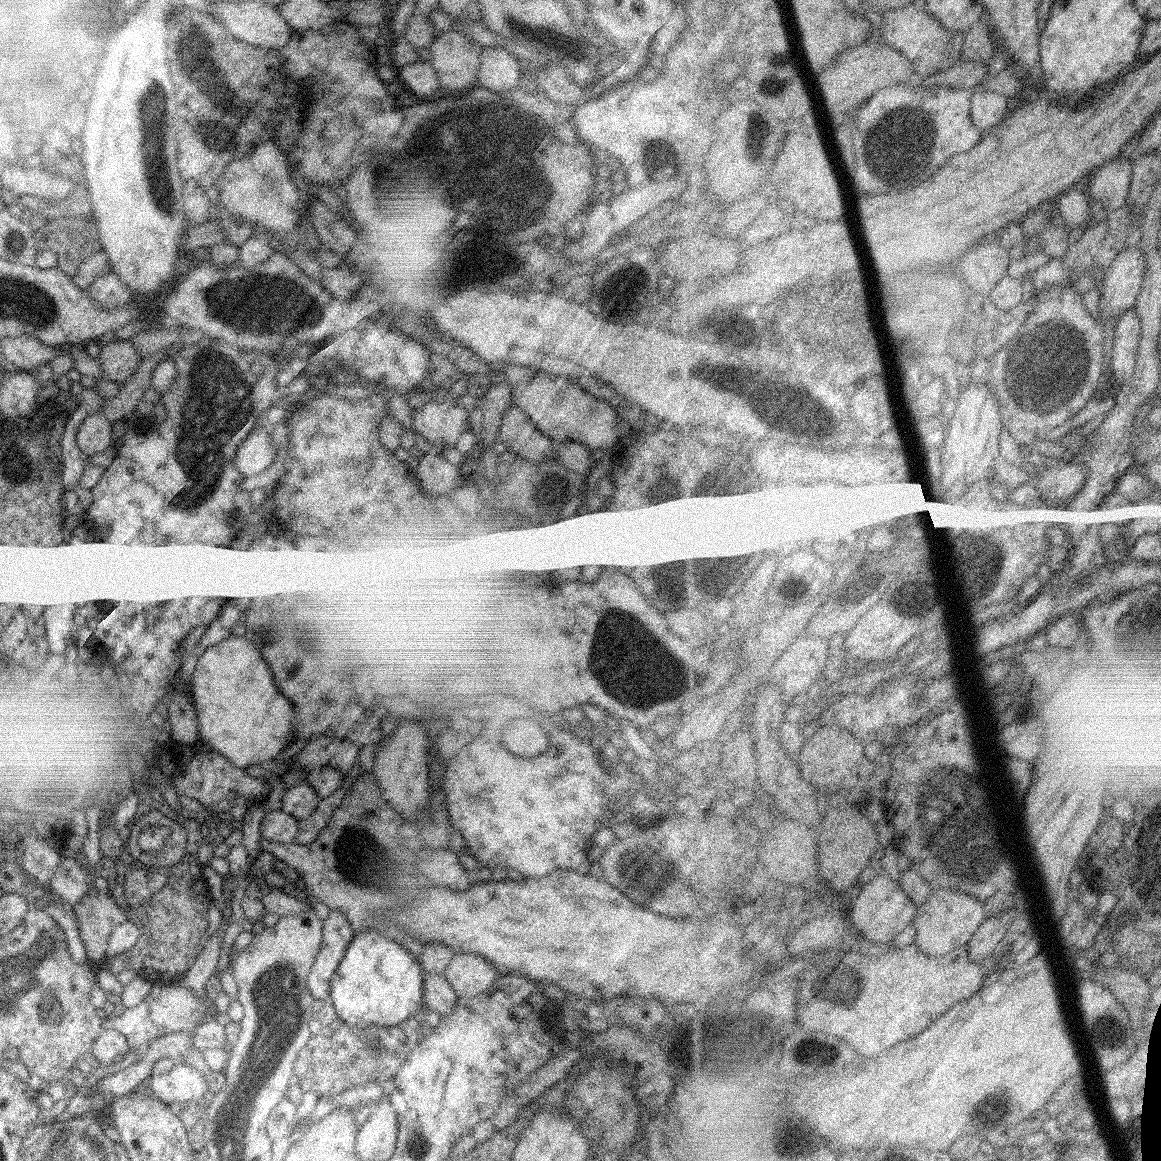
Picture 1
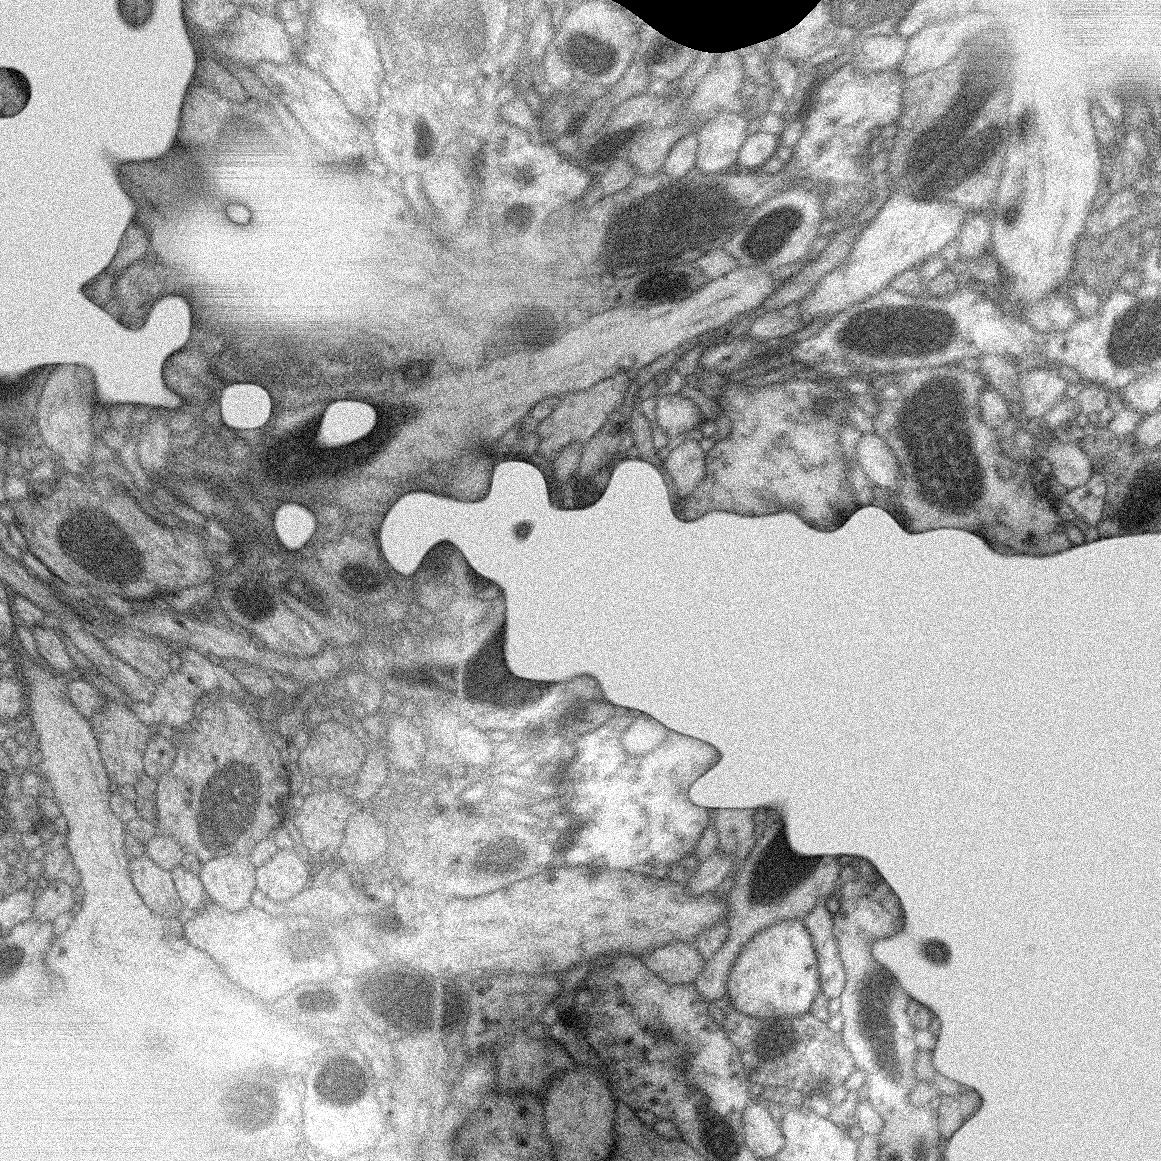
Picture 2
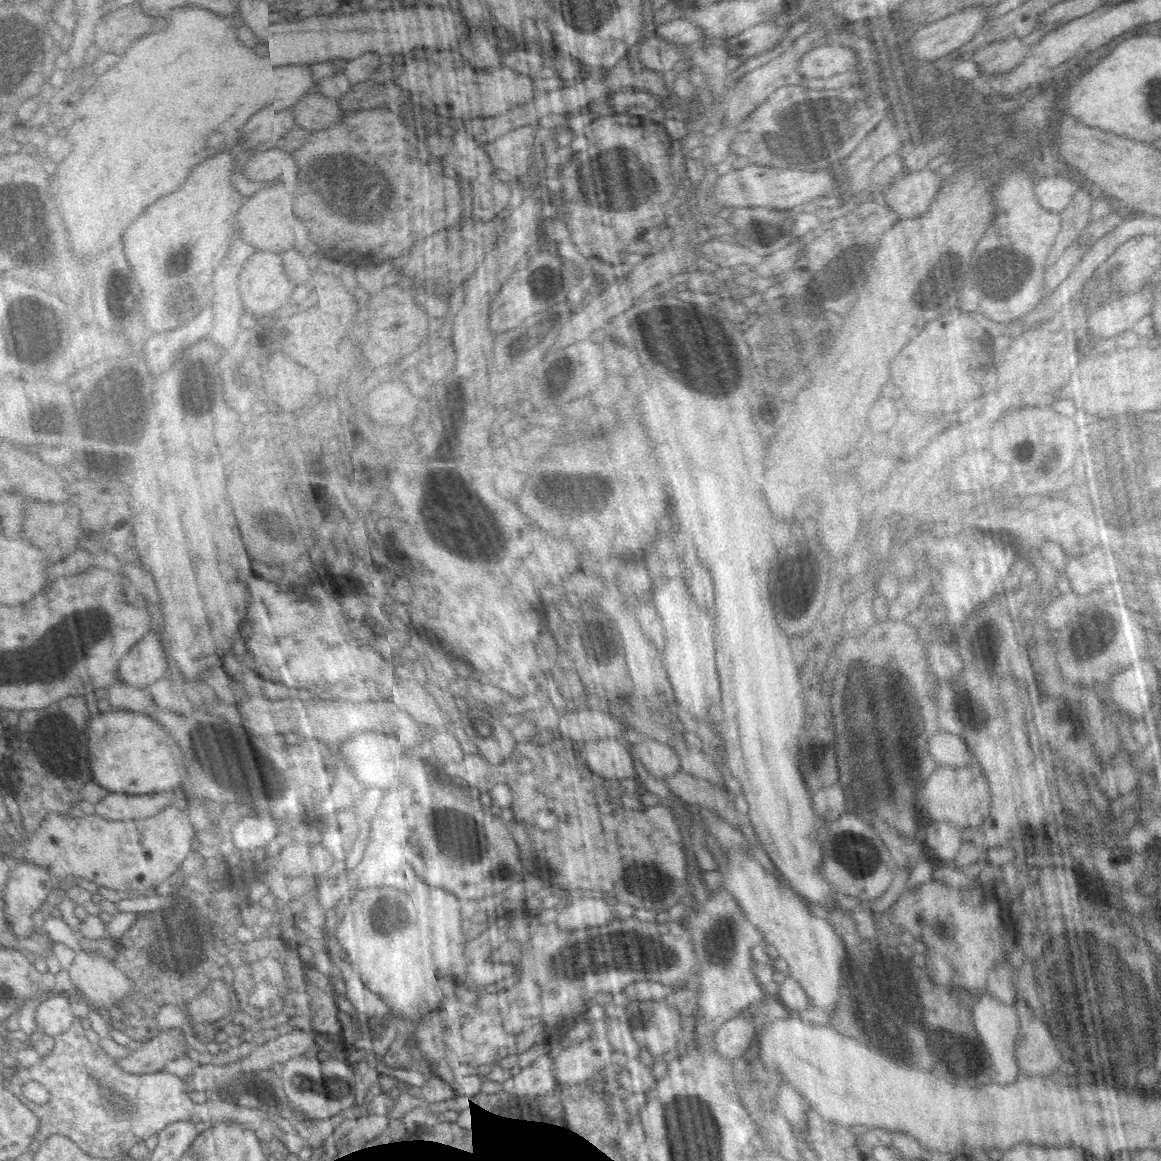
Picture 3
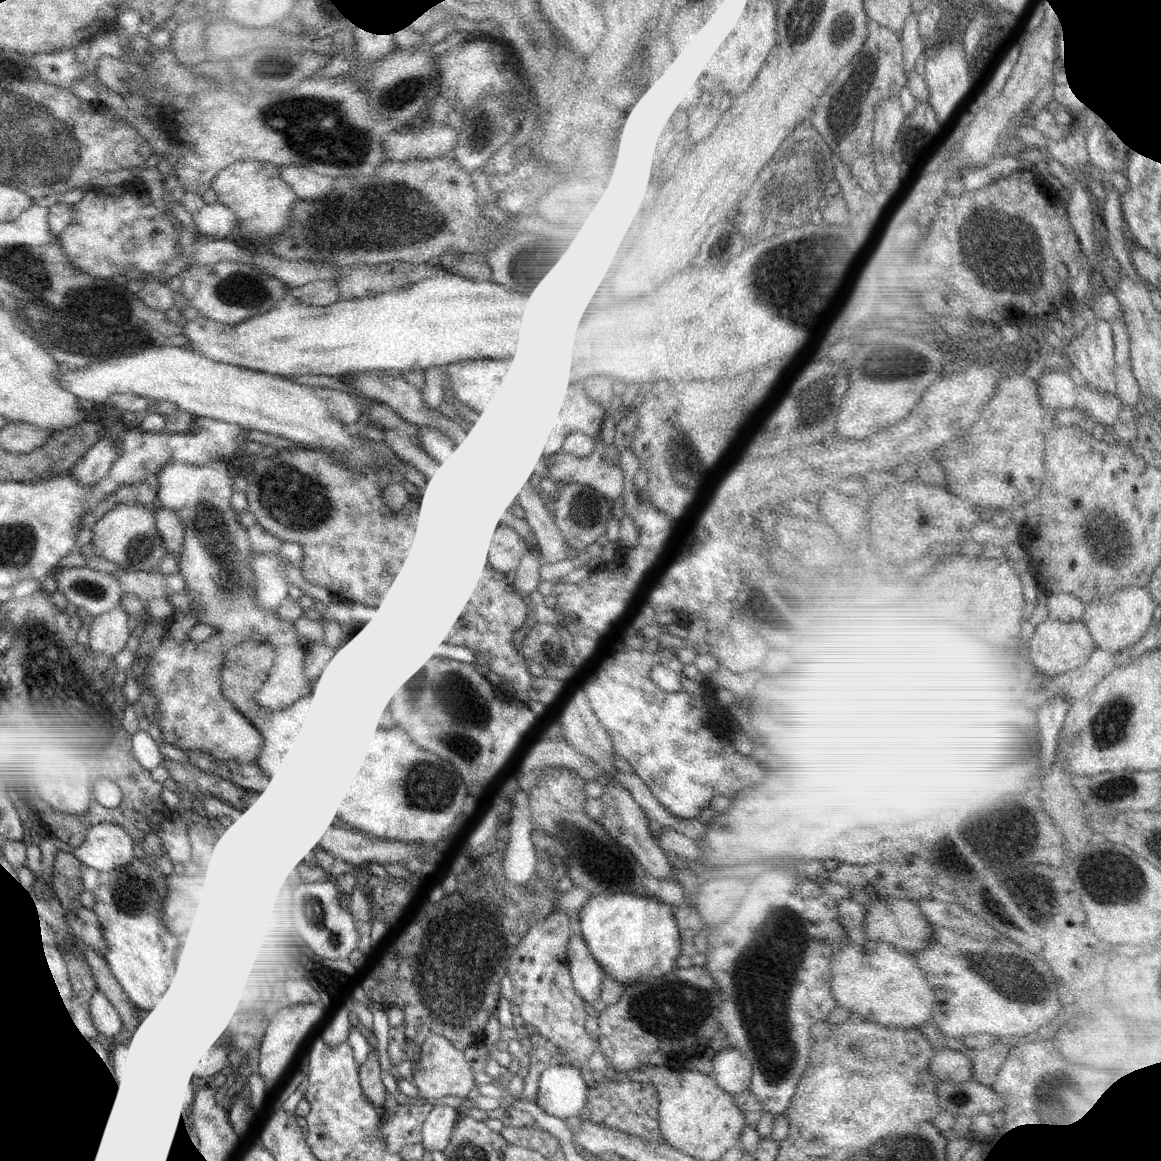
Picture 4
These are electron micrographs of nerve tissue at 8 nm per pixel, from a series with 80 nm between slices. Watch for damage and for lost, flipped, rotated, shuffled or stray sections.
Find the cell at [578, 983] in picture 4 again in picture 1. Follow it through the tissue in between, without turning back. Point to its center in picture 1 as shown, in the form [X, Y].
[335, 933]

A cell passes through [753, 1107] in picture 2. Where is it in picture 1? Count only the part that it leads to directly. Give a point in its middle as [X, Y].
[375, 1140]

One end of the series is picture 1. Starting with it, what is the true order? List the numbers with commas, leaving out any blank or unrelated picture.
1, 2, 3, 4

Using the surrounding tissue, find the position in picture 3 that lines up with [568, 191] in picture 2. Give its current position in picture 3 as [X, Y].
[945, 614]

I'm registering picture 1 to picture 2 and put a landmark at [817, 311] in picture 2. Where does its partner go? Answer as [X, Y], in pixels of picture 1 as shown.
[330, 281]

